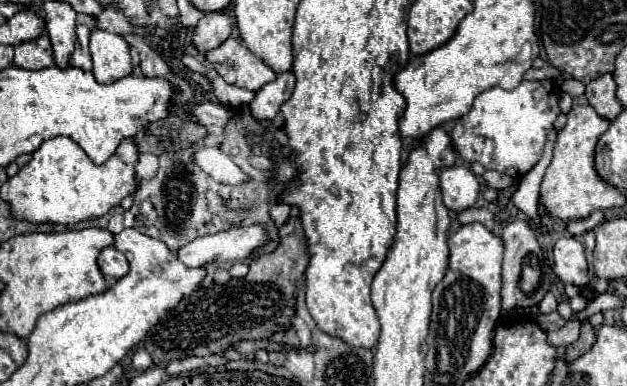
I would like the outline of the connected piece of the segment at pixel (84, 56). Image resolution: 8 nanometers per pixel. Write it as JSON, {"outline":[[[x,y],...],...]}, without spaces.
{"outline":[[[77,24],[77,42],[75,42],[75,52],[71,56],[71,66],[81,68],[81,70],[91,70],[89,34],[91,30],[85,24]]]}

